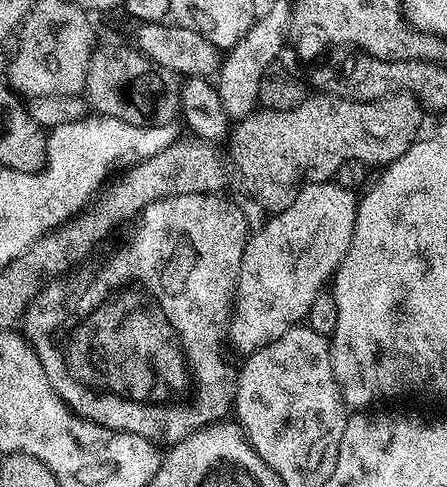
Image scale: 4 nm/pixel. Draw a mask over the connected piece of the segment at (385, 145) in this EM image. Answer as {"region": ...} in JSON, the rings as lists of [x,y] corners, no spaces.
{"region":[[[404,91],[366,102],[345,100],[329,93],[313,93],[291,111],[261,109],[238,120],[231,133],[233,146],[229,153],[246,191],[266,209],[266,214],[272,215],[291,207],[291,203],[295,203],[295,195],[299,195],[306,183],[332,180],[334,174],[349,161],[384,167],[399,159],[417,140],[423,115],[425,111],[420,100]]]}

